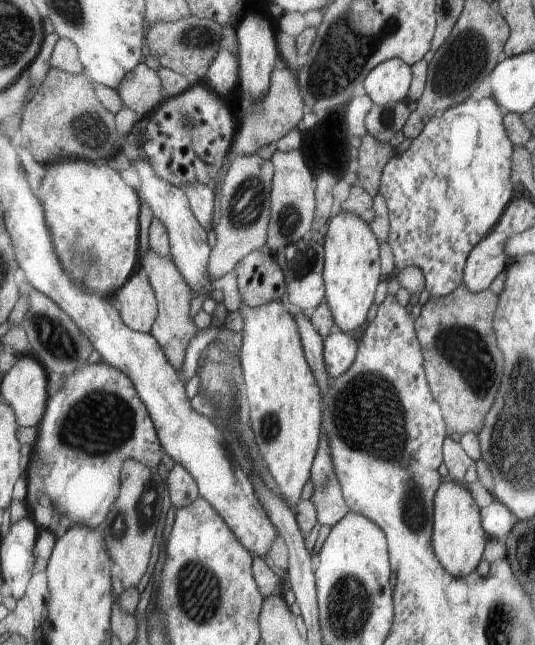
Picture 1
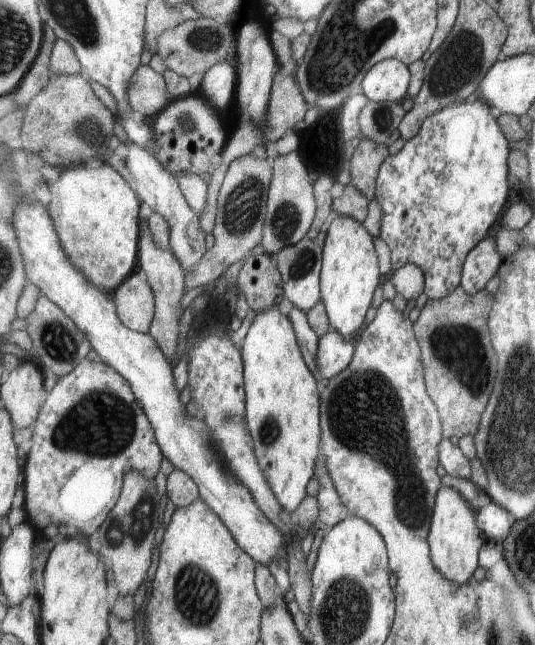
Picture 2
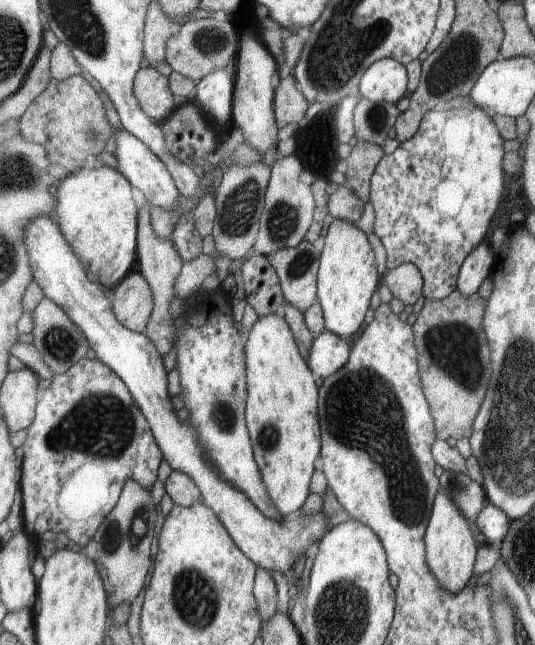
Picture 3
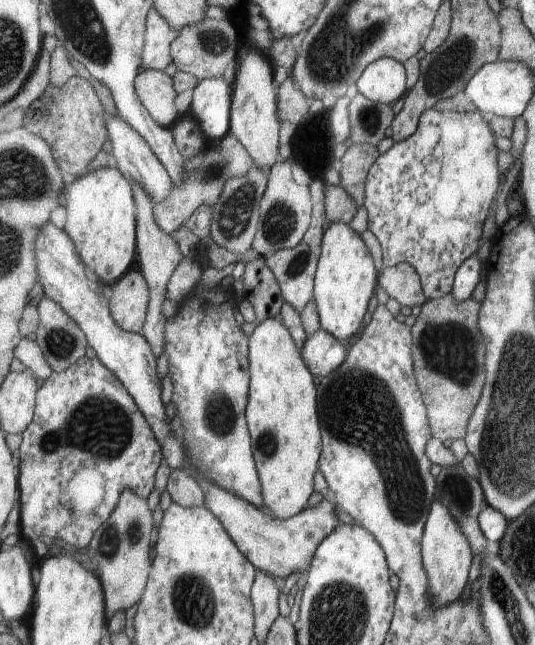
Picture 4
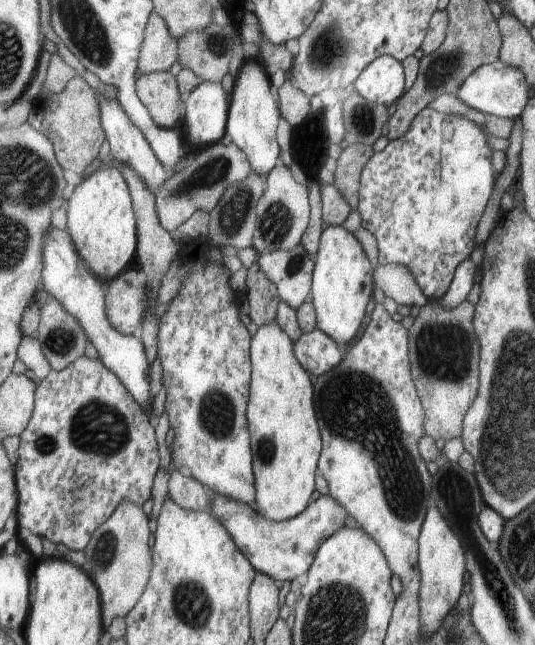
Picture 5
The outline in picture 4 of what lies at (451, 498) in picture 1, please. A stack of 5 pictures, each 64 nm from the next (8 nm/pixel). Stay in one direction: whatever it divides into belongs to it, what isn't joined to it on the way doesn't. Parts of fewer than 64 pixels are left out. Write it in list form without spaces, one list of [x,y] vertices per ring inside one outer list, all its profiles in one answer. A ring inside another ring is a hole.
[[[440,500],[432,501],[420,546],[424,570],[426,577],[429,578],[428,601],[432,607],[440,607],[448,602],[456,601],[457,597],[461,596],[465,583],[469,582],[473,550],[461,526],[457,524],[448,508]]]

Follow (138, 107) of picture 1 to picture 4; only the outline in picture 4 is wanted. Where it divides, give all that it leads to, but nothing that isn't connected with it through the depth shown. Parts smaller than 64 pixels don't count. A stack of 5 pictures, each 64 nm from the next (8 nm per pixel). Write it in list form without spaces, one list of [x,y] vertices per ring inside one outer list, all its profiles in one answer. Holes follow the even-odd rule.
[[[143,68],[137,74],[136,93],[160,127],[169,127],[180,117],[173,101],[177,92],[173,88],[172,78],[162,71]]]

